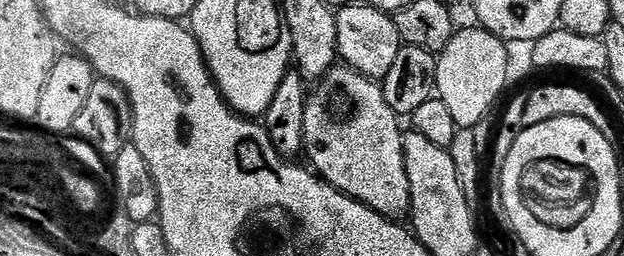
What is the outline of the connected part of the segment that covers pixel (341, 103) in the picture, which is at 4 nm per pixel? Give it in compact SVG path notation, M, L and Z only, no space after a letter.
M343 63L337 64L320 78L306 103L303 152L308 153L307 164L338 191L361 201L386 219L403 222L411 214L412 196L404 158L405 130L400 129L400 121L390 103L386 103L383 88L373 78L362 75L356 69L349 69Z

